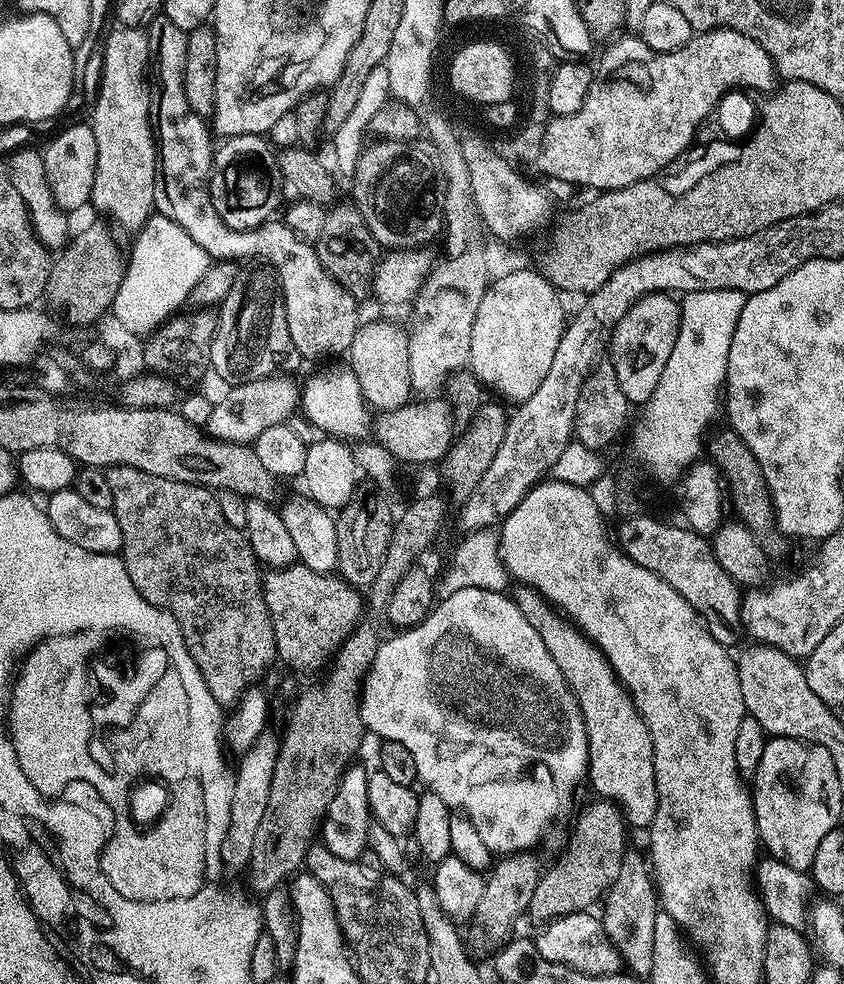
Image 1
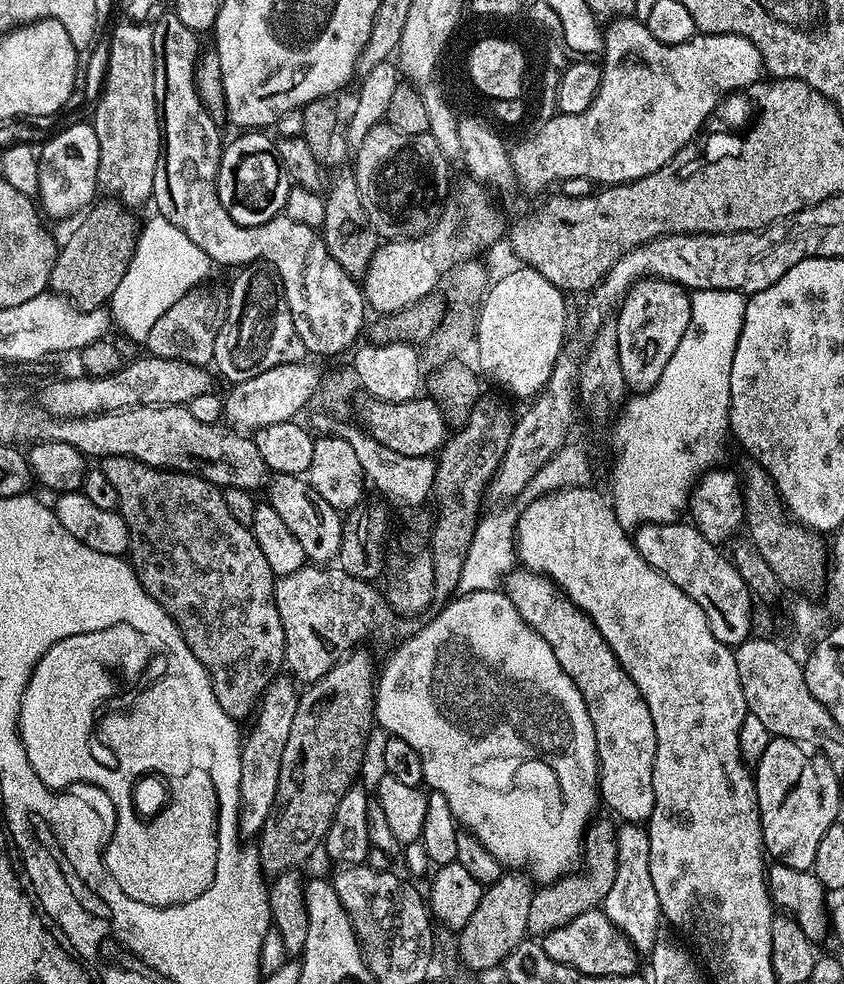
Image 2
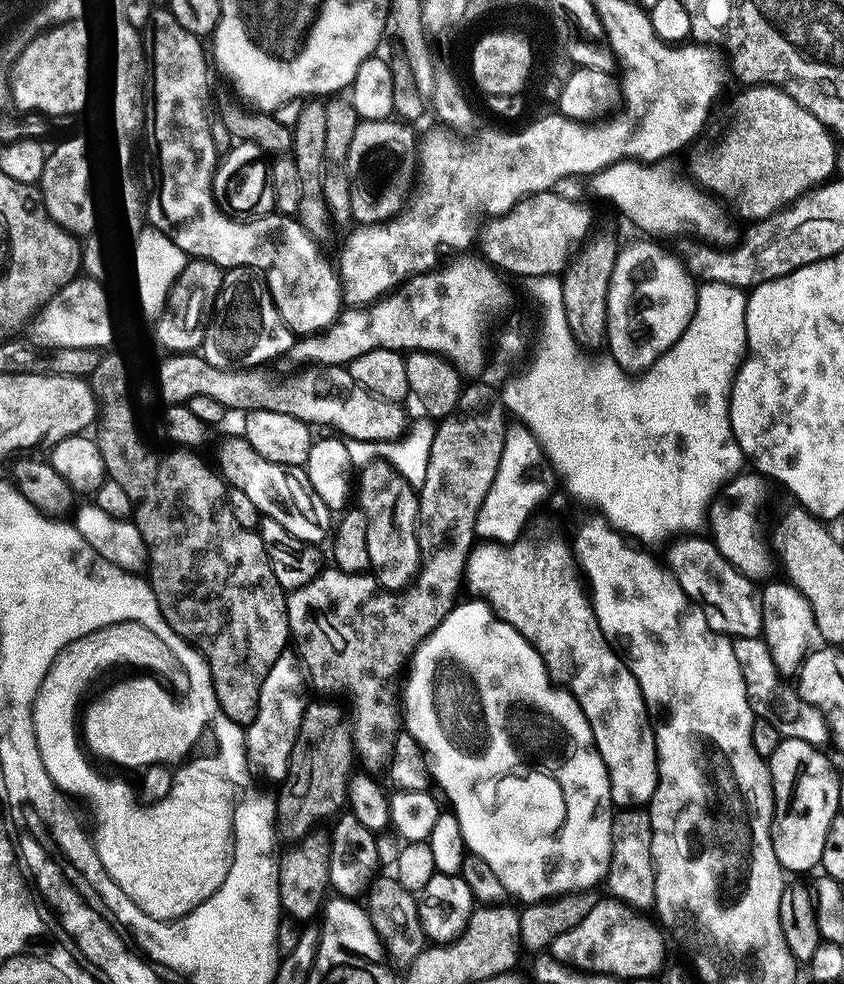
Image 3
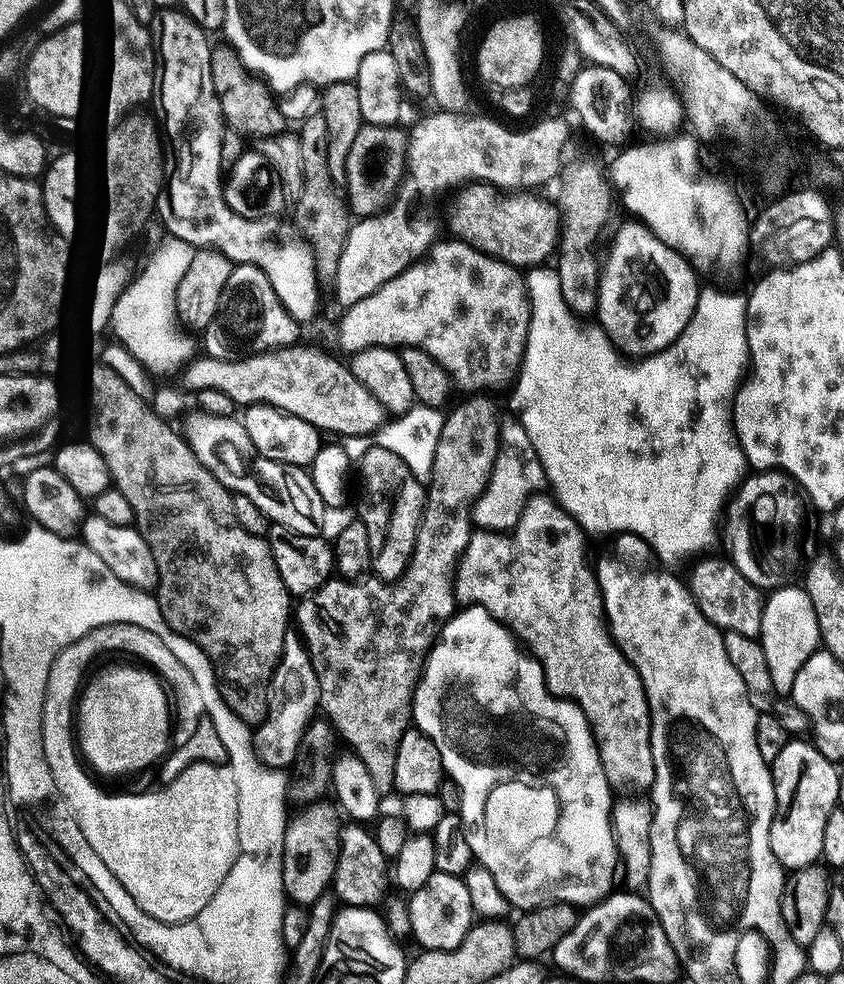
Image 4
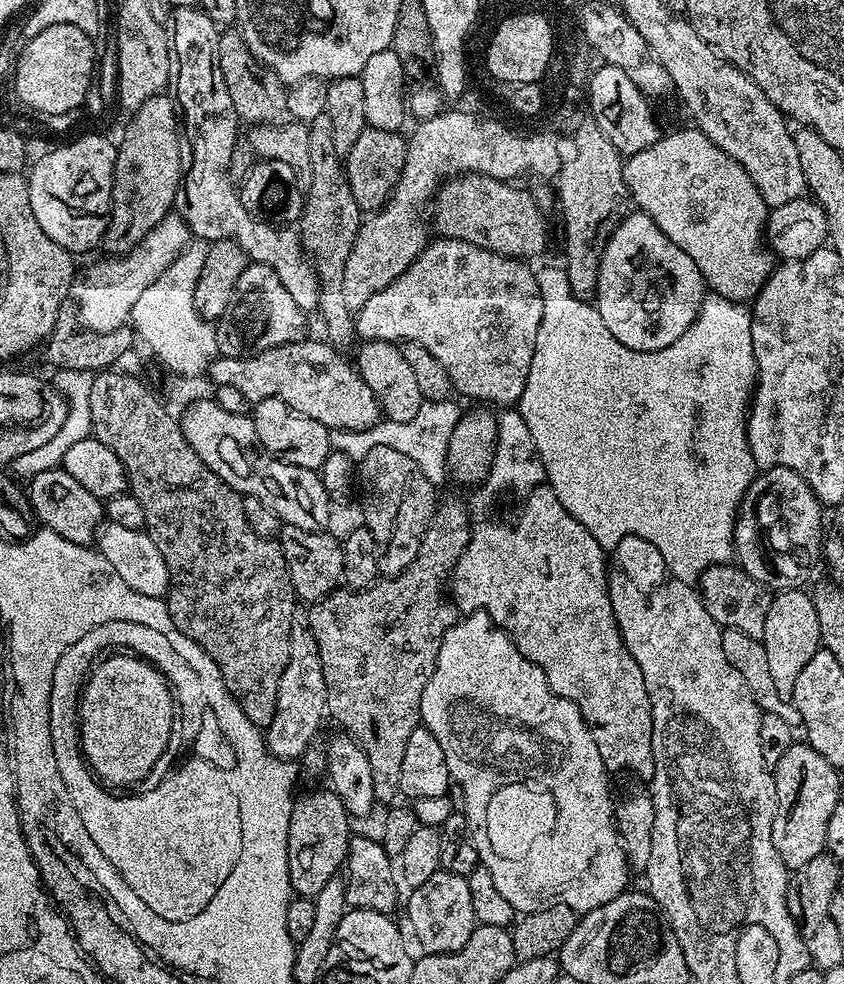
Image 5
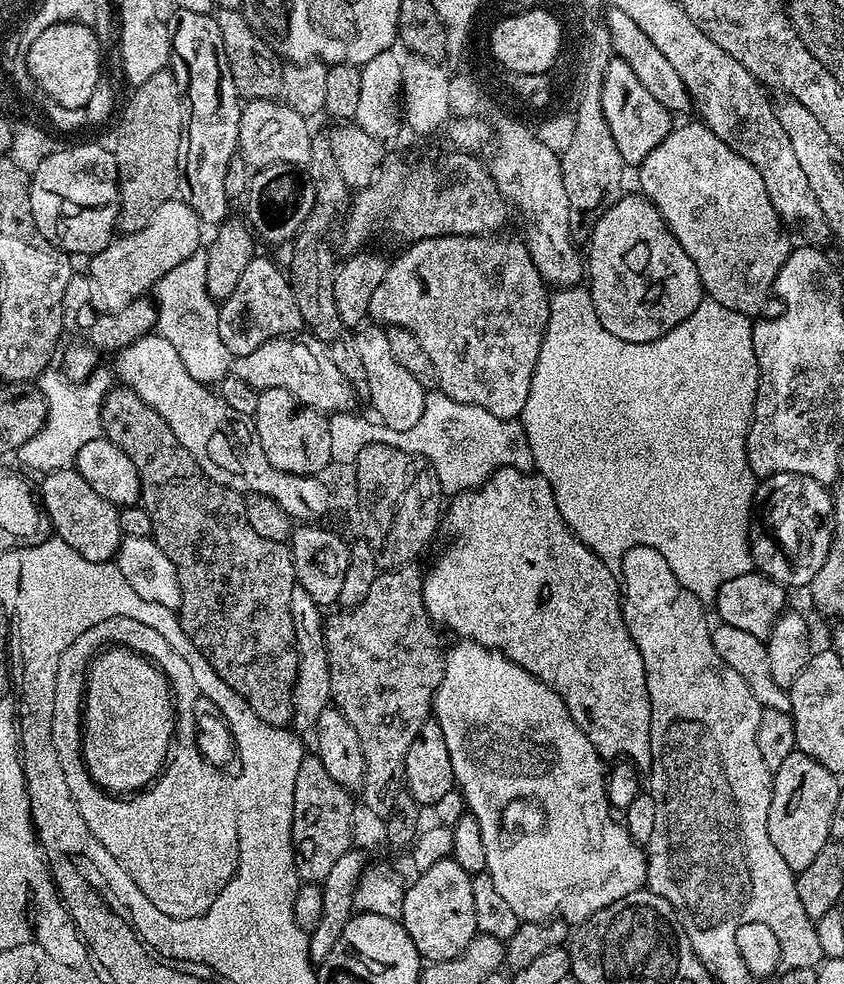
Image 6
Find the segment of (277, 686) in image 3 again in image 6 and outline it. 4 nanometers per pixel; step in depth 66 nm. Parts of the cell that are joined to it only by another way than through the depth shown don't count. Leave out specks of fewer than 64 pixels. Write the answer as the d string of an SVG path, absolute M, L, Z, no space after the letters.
M296 587L290 594L290 614L294 618L294 634L298 650L298 674L292 691L292 724L297 728L315 729L318 714L330 706L332 691L330 690L330 658L324 645L325 617L320 616L321 605L302 587Z

